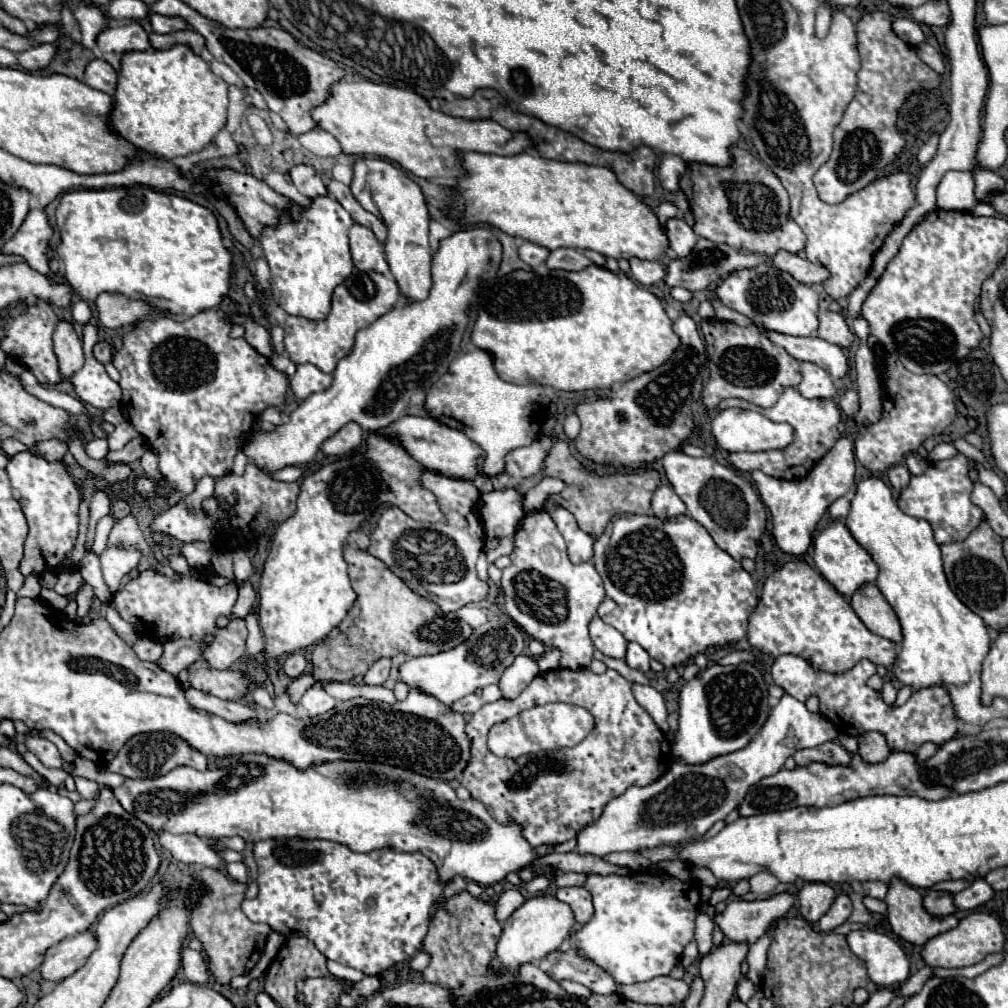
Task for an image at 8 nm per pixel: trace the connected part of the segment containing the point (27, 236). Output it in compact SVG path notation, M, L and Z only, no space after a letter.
M32 208L20 226L20 230L14 234L10 242L4 244L4 252L18 254L26 258L28 266L38 270L40 274L48 274L48 242L52 238L52 226L48 224L48 216L44 208Z

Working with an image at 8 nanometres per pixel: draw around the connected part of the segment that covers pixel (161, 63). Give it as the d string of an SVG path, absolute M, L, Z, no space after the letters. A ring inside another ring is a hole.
M176 44L168 50L148 48L144 52L126 52L122 58L122 70L118 72L112 128L122 138L132 142L136 148L158 158L172 160L176 156L188 156L192 152L200 152L226 126L228 88L230 84L212 72L210 62L194 54L184 44Z

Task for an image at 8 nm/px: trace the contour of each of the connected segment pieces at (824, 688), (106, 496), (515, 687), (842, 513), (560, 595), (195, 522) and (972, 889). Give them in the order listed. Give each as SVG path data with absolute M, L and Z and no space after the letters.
M784 654L776 658L772 666L772 678L774 682L784 688L790 696L804 702L810 694L818 694L820 698L820 714L826 716L838 732L848 732L850 736L862 736L864 732L876 730L880 732L892 752L910 752L916 754L918 748L924 742L944 744L952 740L958 732L956 726L956 712L952 712L952 700L948 700L948 692L944 688L922 688L920 692L914 692L906 704L902 706L888 706L880 692L866 686L868 676L874 674L874 664L870 660L860 660L854 668L842 674L830 674L822 672L810 666L800 656Z
M98 490L94 494L94 498L90 500L90 528L88 528L88 548L92 546L92 538L94 538L94 526L96 522L110 514L110 504L112 504L112 494L108 490Z
M520 654L498 682L502 696L516 698L538 674L540 674L540 668L536 664L536 658L528 654Z
M838 498L830 508L828 508L828 512L832 510L832 516L830 516L830 520L832 522L836 522L836 520L840 520L840 518L846 518L846 514L848 514L848 508L850 508L850 502L846 500L846 498Z
M546 510L526 514L514 536L510 560L512 564L502 570L500 580L510 618L542 644L562 650L562 668L588 668L594 652L588 636L588 624L604 600L602 578L598 576L594 564L572 564L568 560L564 538L560 536L556 524L552 524Z
M204 476L192 494L184 496L180 504L174 508L164 510L156 516L152 530L154 532L166 532L180 542L212 542L216 532L212 526L212 520L202 510L202 502L214 494L214 478Z
M974 880L968 888L954 894L954 906L958 910L974 910L976 906L988 902L994 896L994 890L986 880Z

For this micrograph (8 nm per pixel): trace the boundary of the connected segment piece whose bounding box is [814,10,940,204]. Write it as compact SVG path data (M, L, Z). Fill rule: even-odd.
M874 10L874 12L866 12L858 24L856 24L856 36L858 36L858 52L860 52L860 60L862 60L862 68L858 72L858 92L854 96L854 100L850 102L850 106L844 112L842 122L836 126L834 130L834 148L832 148L832 156L830 160L814 174L814 184L816 190L820 194L820 198L826 204L838 204L842 202L846 196L862 190L864 186L868 186L870 182L874 182L878 178L878 174L890 166L904 150L906 140L902 130L898 128L898 116L900 116L900 108L904 106L904 102L912 96L912 94L930 94L932 90L936 90L940 86L940 76L920 60L920 56L916 54L914 46L910 46L908 42L904 42L894 30L894 16L890 12L882 12L882 10Z

